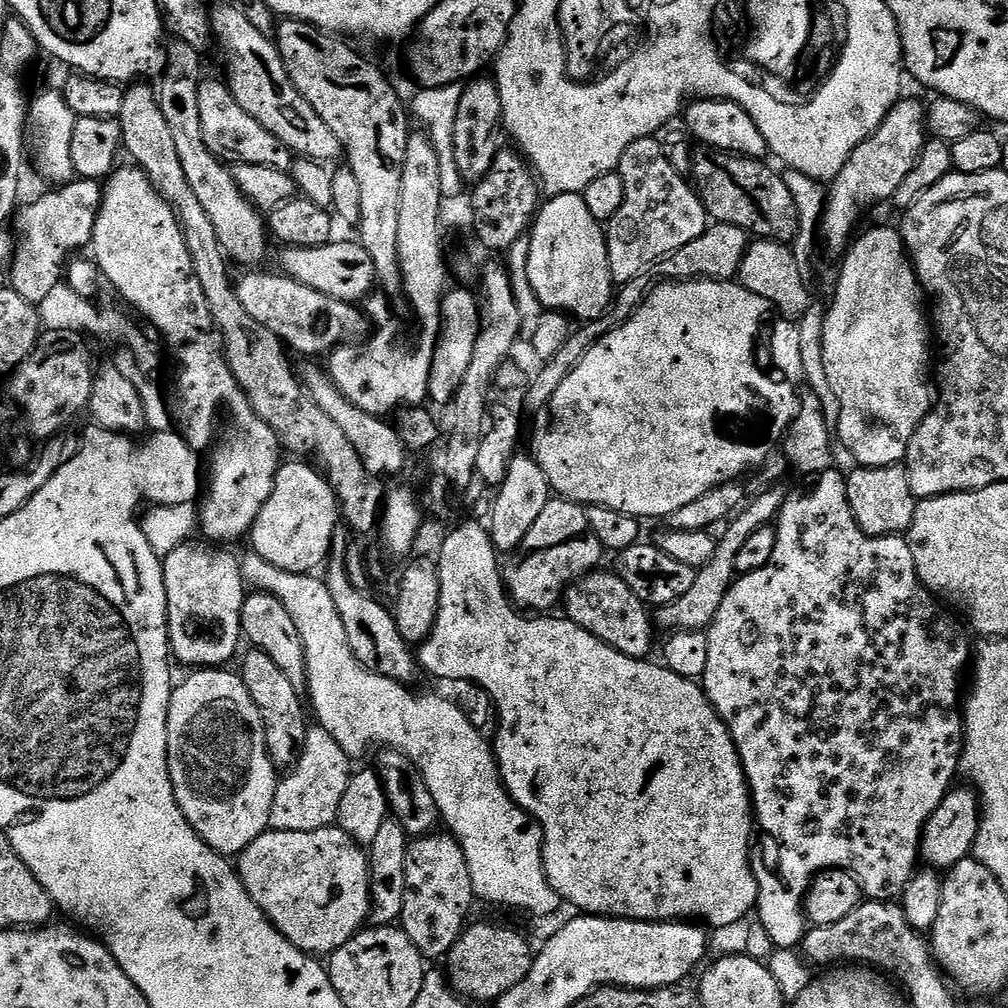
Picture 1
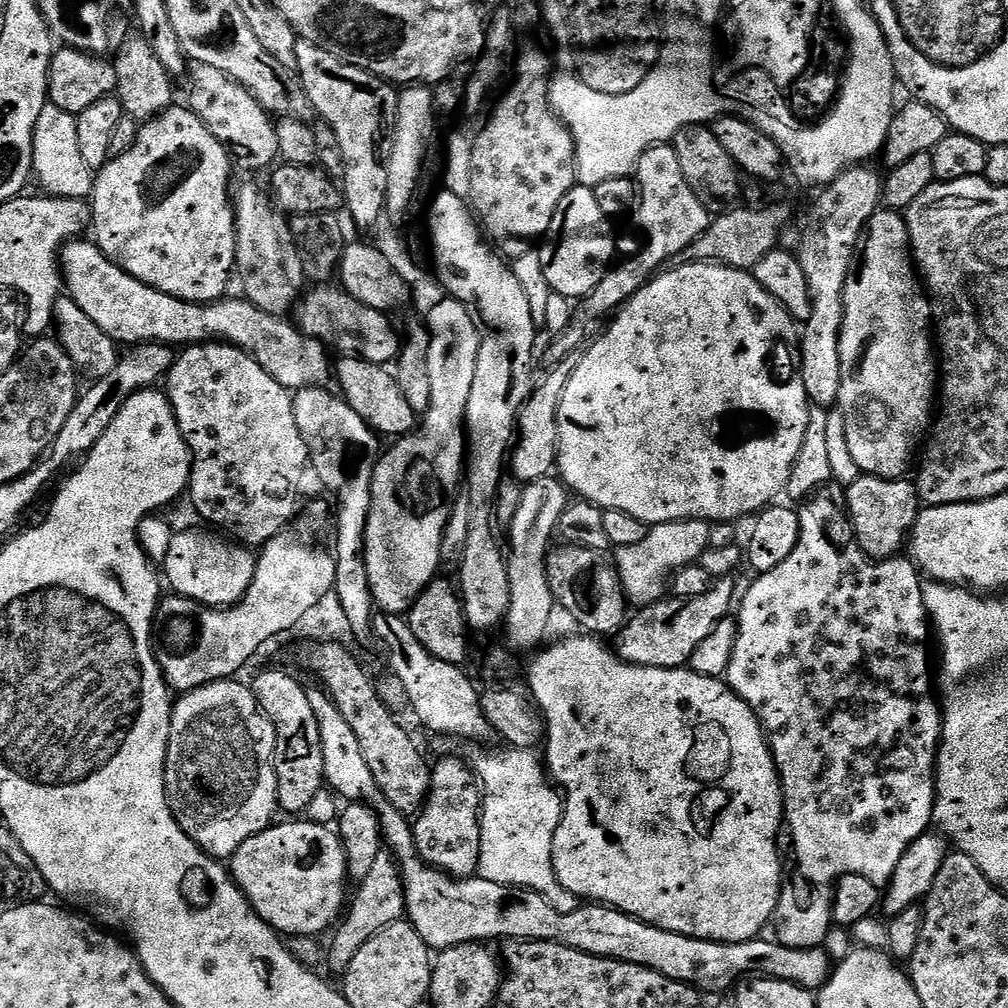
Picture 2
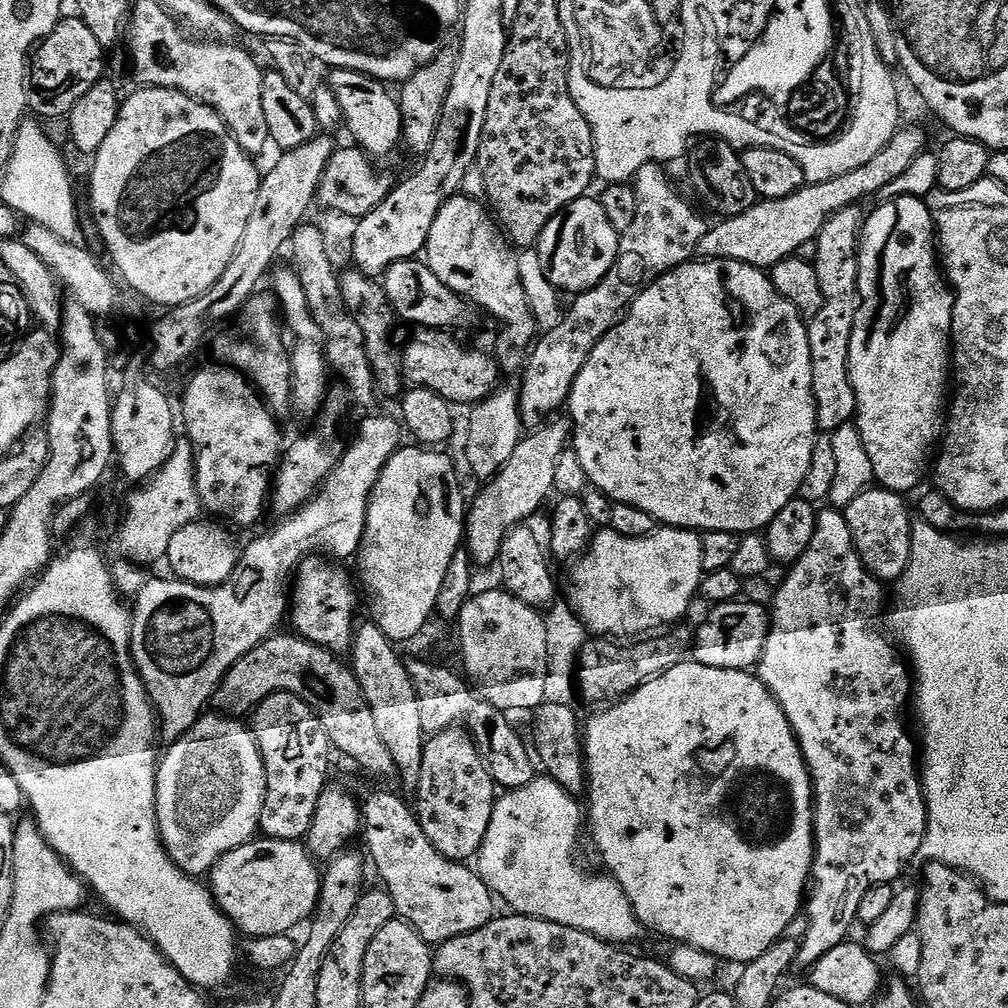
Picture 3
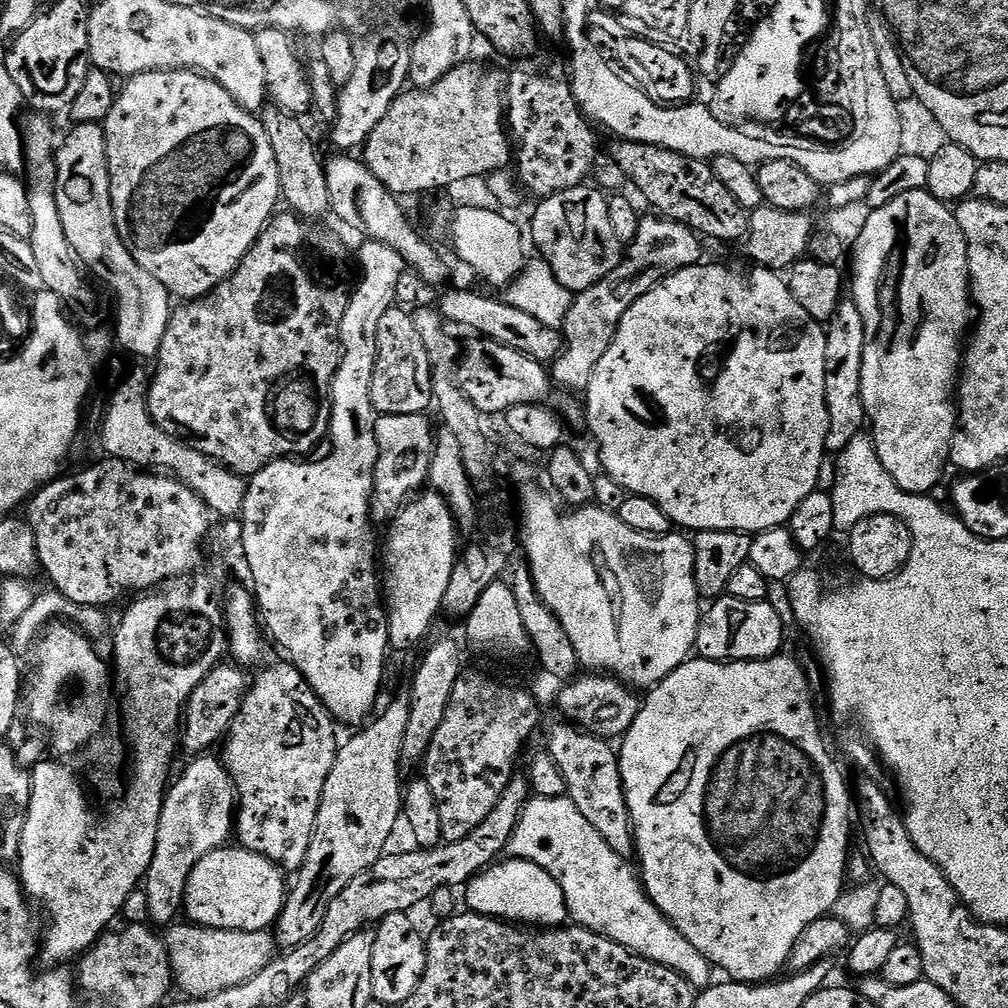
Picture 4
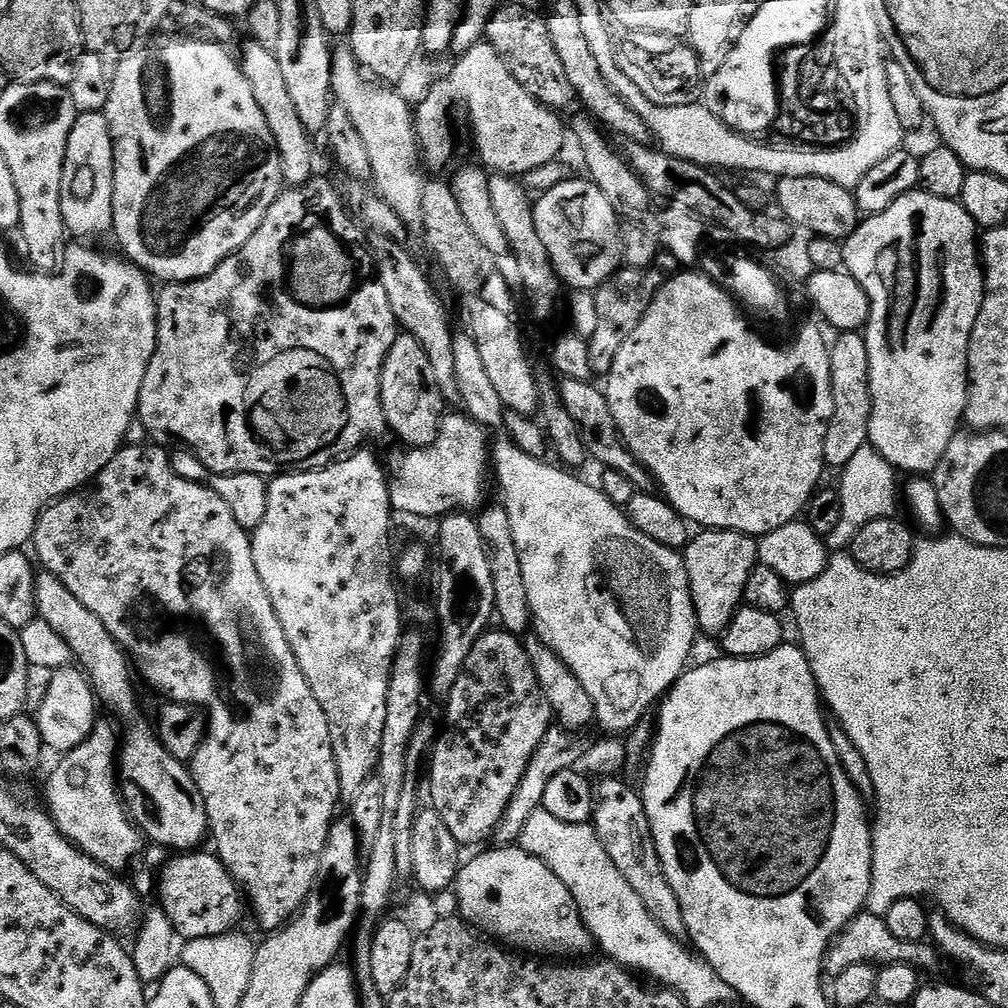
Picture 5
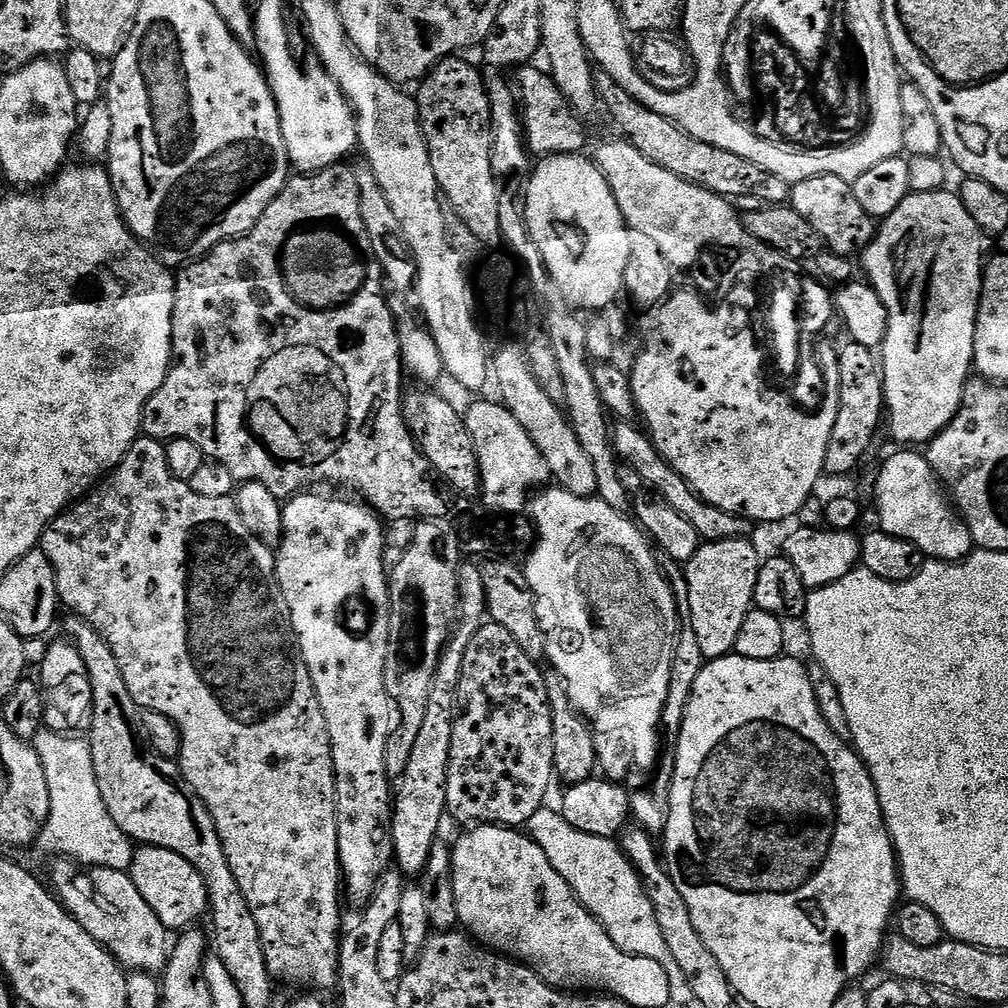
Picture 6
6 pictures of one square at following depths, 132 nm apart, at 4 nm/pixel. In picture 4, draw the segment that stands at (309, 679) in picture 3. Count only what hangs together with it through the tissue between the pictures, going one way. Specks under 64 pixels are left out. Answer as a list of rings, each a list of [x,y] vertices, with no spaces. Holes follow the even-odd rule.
[[[221,662],[213,668],[212,673],[190,694],[190,698],[184,703],[182,713],[182,731],[178,740],[188,754],[208,754],[213,751],[212,747],[219,745],[227,737],[228,731],[244,701],[244,695],[250,687],[249,677],[244,677],[245,669],[232,662]]]

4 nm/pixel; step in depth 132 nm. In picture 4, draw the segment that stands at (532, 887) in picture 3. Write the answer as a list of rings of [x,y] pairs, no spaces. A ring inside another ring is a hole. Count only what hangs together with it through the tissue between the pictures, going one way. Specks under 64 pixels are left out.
[[[567,795],[529,799],[508,843],[507,855],[542,866],[542,870],[562,886],[569,917],[579,927],[589,928],[650,962],[674,970],[686,978],[693,989],[703,990],[713,983],[711,962],[694,958],[693,944],[686,942],[680,931],[660,913],[658,906],[654,906],[644,892],[637,869],[633,865],[631,868],[625,857],[614,854],[614,850],[606,846],[606,838],[582,818],[578,806],[574,806]]]

